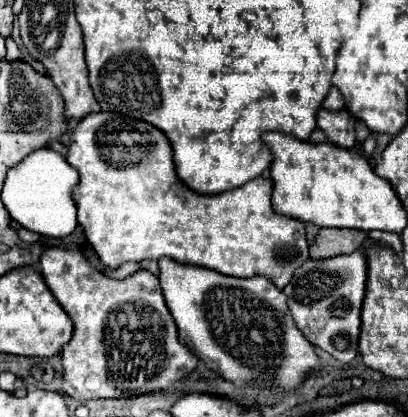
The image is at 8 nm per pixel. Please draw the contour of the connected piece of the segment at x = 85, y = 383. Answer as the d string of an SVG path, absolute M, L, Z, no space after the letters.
M46 247L40 255L40 269L46 285L58 299L58 303L68 311L74 321L74 335L62 347L62 367L64 385L62 389L78 399L102 399L102 397L122 397L122 393L148 393L158 389L168 389L172 381L188 375L198 365L198 357L186 349L178 339L176 323L164 303L158 277L150 271L136 271L126 279L110 279L88 263L88 259L70 249Z

